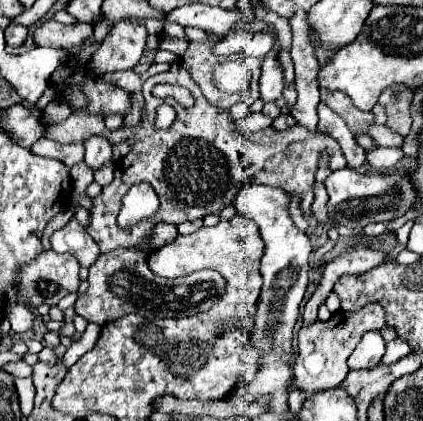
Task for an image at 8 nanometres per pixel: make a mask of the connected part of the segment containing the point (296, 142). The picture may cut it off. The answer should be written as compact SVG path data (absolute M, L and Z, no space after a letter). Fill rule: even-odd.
M174 62L168 72L156 74L146 80L142 86L142 94L146 100L146 120L142 120L136 128L118 128L108 130L104 126L102 116L86 116L86 114L70 114L60 124L52 124L46 128L44 136L60 142L60 144L78 144L88 140L90 136L104 136L108 142L124 142L134 140L132 150L119 161L118 170L114 173L112 184L108 184L98 198L94 198L94 210L90 214L90 226L88 232L96 240L102 252L110 252L114 248L134 248L140 244L140 240L148 240L152 236L152 228L160 222L180 226L182 222L190 222L196 218L204 218L208 214L220 214L232 200L236 200L236 192L244 188L244 184L270 184L272 187L280 187L290 194L300 197L300 210L304 216L312 214L312 202L314 202L314 174L318 166L318 154L322 150L330 152L330 168L344 168L346 160L340 152L340 146L330 138L316 130L308 130L302 124L294 124L286 130L274 130L264 128L260 132L254 132L250 136L236 130L236 124L230 116L230 110L220 110L216 106L210 106L192 84L192 78L188 76L188 70L184 64ZM158 82L166 84L180 84L188 88L196 104L190 110L184 110L174 98L164 98L174 110L176 120L168 130L158 130L154 126L156 120L156 104L162 102L162 98L152 96L152 88ZM140 182L150 182L160 198L160 212L142 224L136 224L130 228L130 232L120 230L116 224L118 210L122 206L122 196Z

